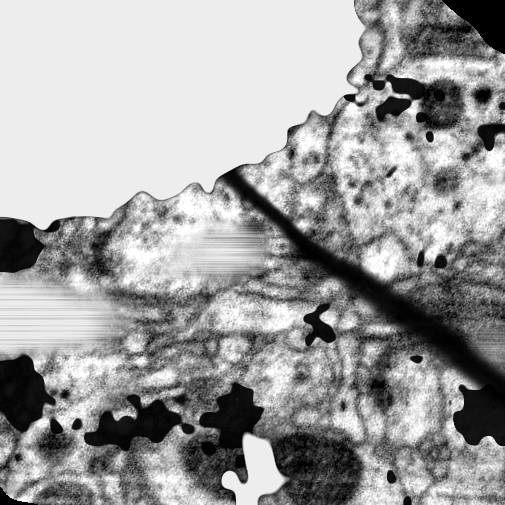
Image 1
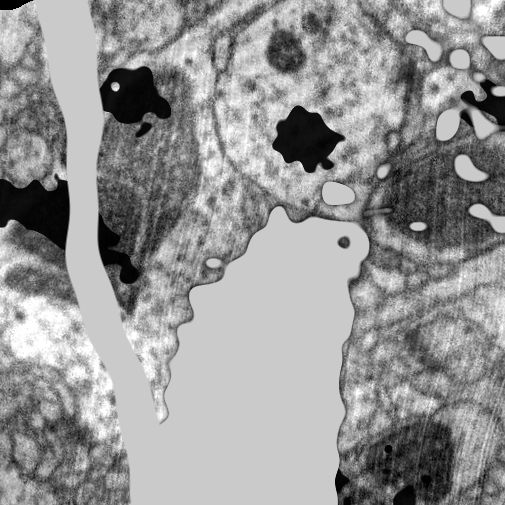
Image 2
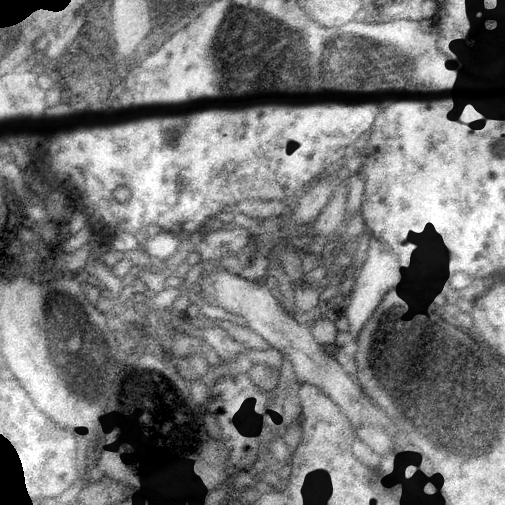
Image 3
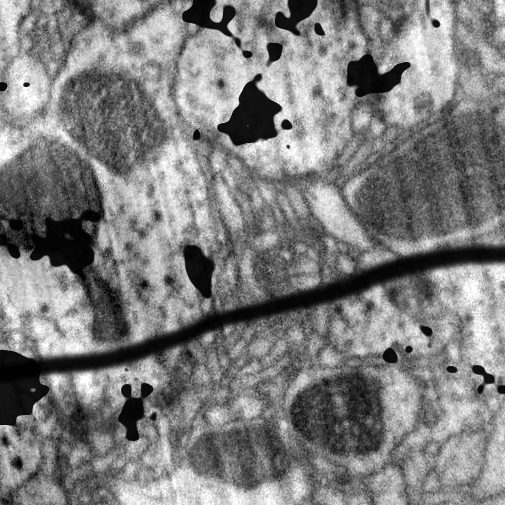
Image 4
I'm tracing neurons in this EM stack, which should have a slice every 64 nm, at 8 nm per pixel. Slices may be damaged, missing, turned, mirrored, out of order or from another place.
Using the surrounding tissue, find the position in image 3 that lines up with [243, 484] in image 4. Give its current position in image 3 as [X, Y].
[47, 348]

